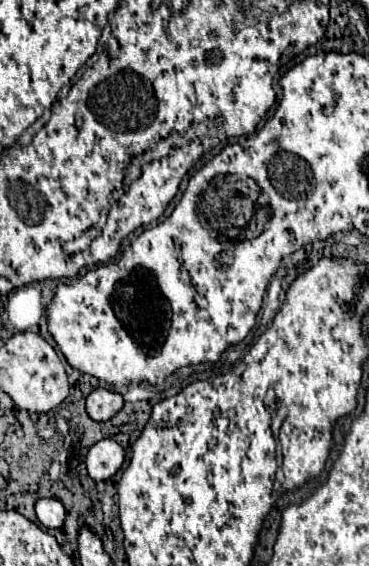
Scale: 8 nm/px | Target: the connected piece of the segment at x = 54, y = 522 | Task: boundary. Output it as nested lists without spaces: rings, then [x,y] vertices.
[[[55,498],[37,500],[35,512],[37,512],[39,522],[41,522],[45,528],[61,528],[63,522],[65,522],[65,508],[63,508],[63,504],[61,504],[59,500],[55,500]]]

